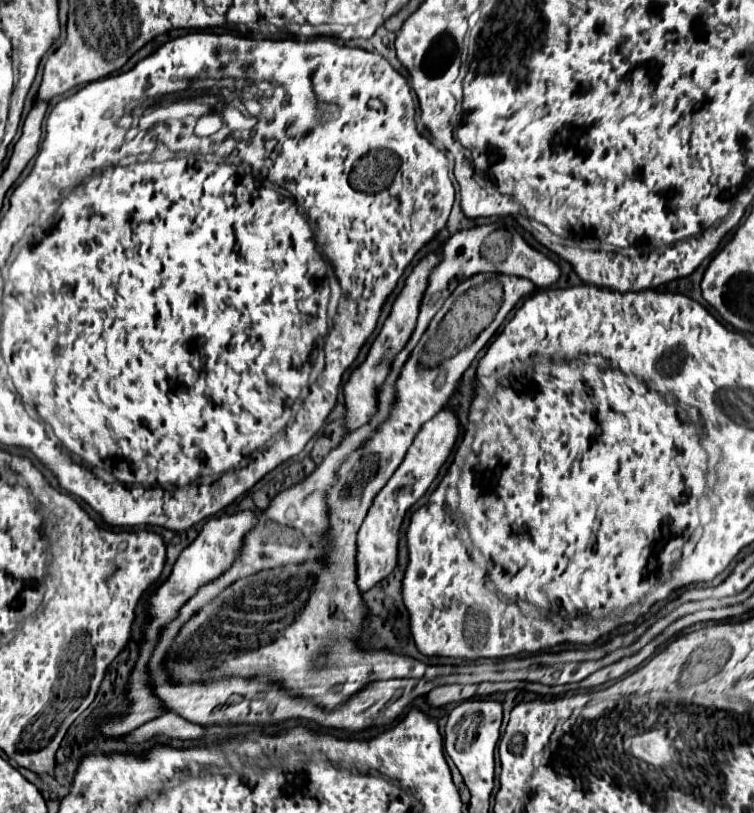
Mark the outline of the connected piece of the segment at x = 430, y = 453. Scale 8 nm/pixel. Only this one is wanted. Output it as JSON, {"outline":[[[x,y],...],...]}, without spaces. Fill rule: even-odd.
{"outline":[[[445,407],[439,411],[429,423],[421,427],[417,437],[413,439],[403,463],[387,481],[387,485],[373,499],[367,517],[357,535],[357,587],[361,593],[375,587],[381,579],[385,579],[397,565],[397,543],[399,543],[399,527],[403,523],[405,511],[425,495],[433,479],[437,477],[441,465],[451,455],[451,449],[457,441],[459,421],[453,409]]]}

